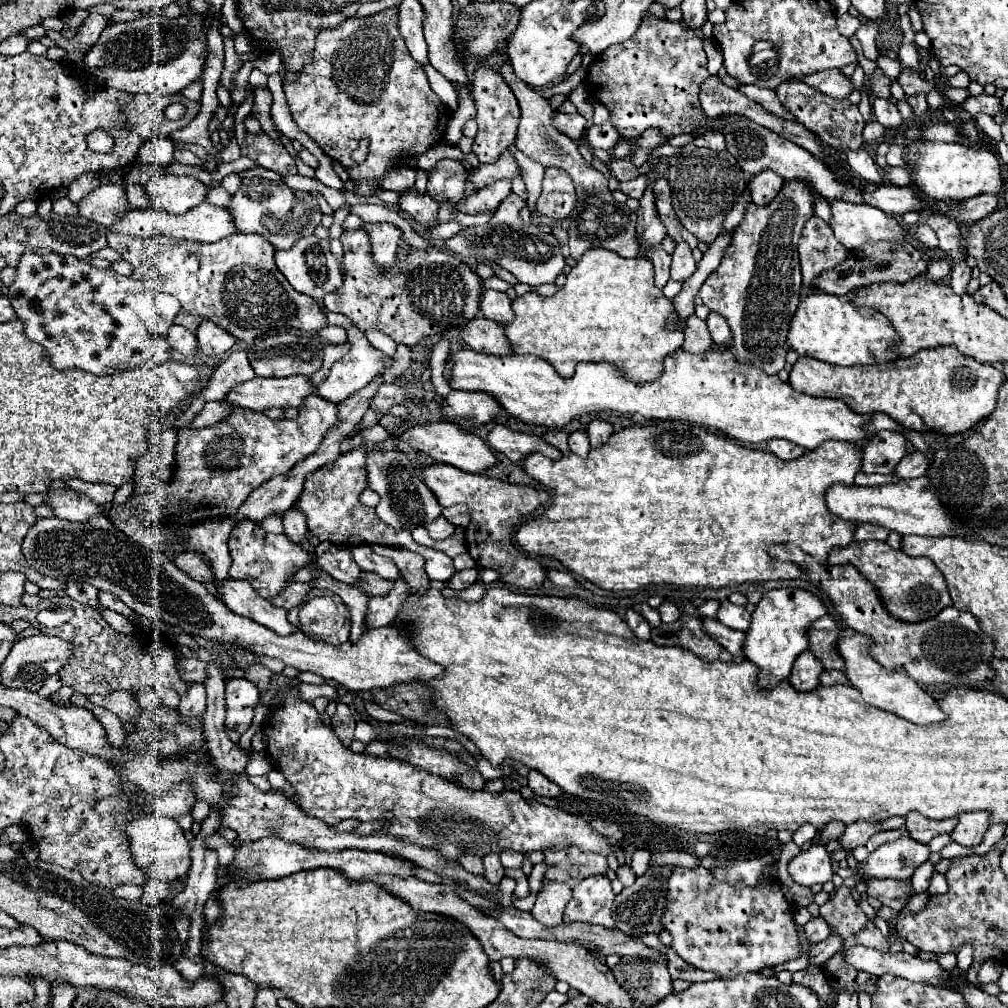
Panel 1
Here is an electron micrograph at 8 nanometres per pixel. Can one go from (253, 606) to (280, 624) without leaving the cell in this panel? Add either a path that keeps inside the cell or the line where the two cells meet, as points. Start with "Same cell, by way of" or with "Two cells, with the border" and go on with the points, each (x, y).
Same cell, by way of (266, 616)

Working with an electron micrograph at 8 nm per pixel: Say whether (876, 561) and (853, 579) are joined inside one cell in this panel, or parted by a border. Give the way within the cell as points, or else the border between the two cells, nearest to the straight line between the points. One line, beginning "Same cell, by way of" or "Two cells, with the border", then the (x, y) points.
Two cells, with the border (830, 565), (852, 564), (856, 566), (856, 569), (859, 569), (863, 576), (867, 577), (868, 581), (871, 581), (877, 587), (879, 595)

